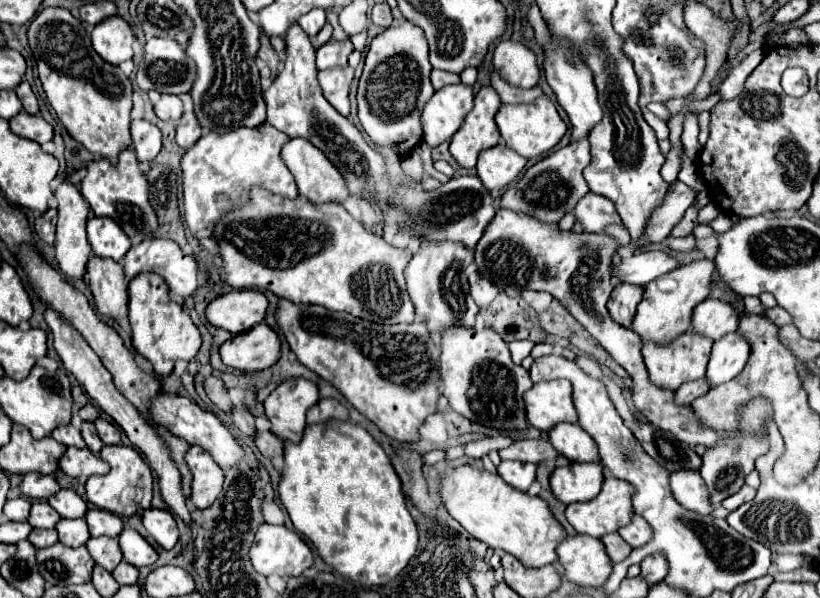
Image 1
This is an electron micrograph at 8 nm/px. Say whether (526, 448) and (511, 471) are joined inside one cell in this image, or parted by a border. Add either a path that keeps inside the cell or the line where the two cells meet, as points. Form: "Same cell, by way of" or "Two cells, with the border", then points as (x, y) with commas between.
Two cells, with the border (502, 461), (508, 460), (524, 463), (533, 463), (538, 465)

